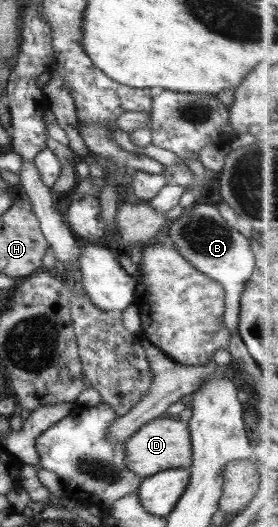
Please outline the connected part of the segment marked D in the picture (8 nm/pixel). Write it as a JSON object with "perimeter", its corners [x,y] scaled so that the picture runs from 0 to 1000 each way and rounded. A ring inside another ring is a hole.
{"perimeter":[[[583,789],[550,793],[511,806],[442,839],[442,875],[457,888],[507,909],[543,905],[550,898],[594,890],[680,890],[687,835],[673,803],[626,791]]]}

